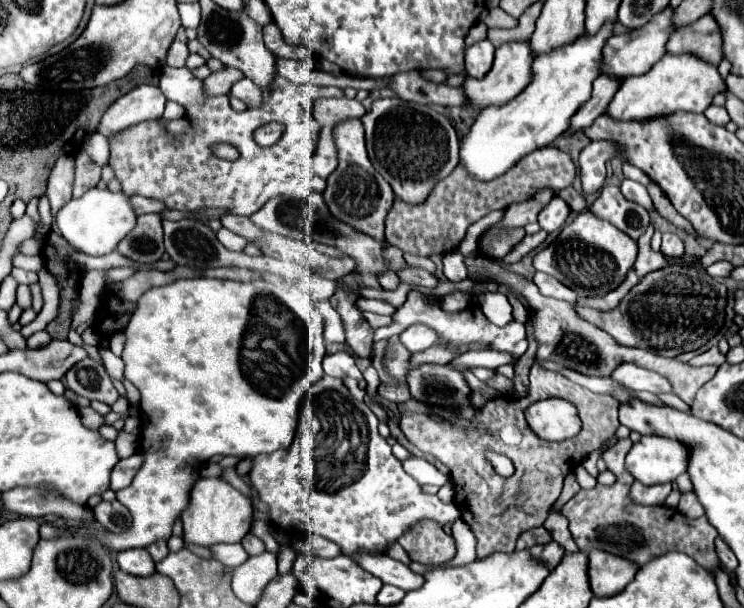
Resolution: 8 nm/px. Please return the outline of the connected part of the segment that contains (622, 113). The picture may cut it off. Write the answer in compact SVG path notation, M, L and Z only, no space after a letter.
M665 54L649 72L629 76L617 90L607 114L615 120L647 120L651 116L665 116L677 110L703 112L711 106L713 96L725 92L727 84L721 78L717 66L693 56L693 54Z

